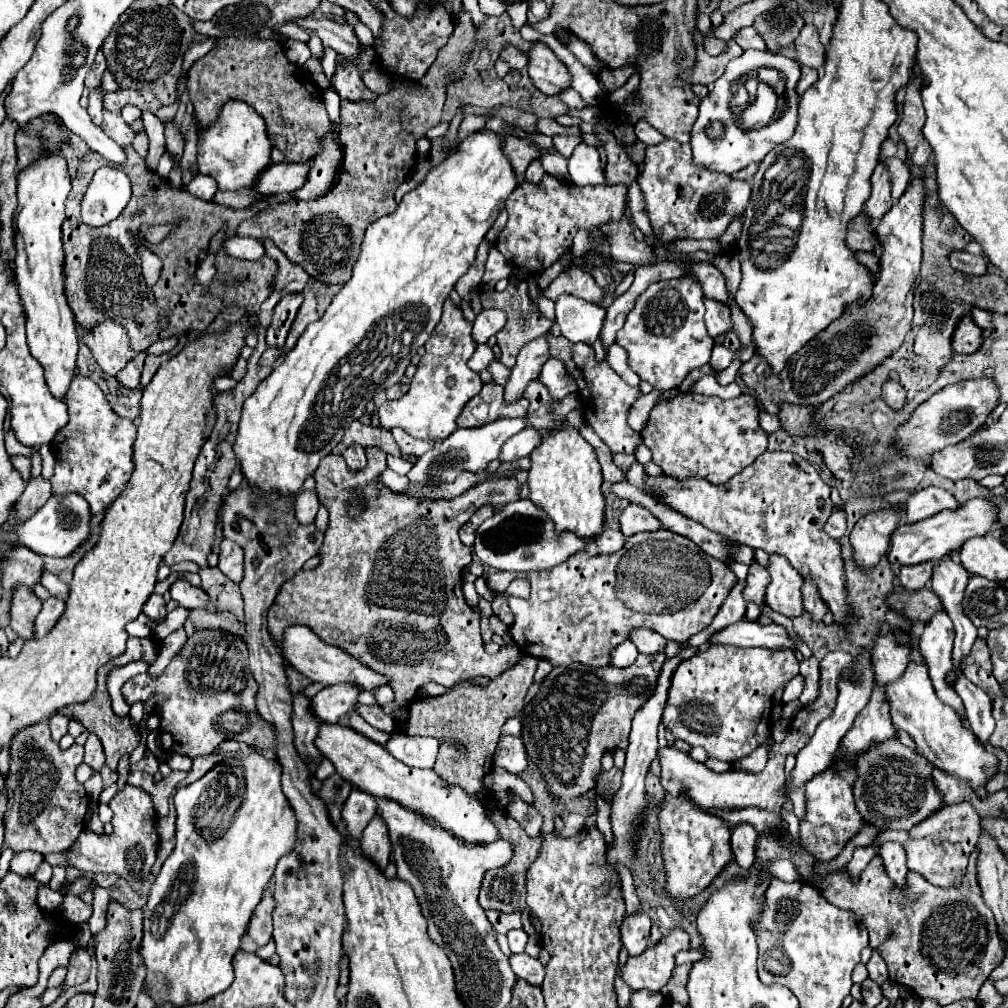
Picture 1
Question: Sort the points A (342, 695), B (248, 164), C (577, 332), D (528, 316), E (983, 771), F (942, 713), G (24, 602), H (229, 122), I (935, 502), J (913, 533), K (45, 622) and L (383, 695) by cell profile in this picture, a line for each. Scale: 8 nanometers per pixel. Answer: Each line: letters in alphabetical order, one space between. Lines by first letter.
A
B H
C
D
E F
G
I
J
K
L

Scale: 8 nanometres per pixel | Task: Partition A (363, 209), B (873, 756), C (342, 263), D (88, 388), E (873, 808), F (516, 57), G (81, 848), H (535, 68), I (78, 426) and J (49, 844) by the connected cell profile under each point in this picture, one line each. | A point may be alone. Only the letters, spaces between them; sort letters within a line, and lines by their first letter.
A C
B E
D I
F
G
H
J

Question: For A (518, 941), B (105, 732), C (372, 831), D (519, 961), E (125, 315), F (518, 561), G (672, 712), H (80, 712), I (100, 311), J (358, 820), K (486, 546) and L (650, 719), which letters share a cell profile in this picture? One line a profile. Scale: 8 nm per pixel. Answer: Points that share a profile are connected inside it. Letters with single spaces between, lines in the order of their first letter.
A
B H
C
D
E I
F K
G
J
L

